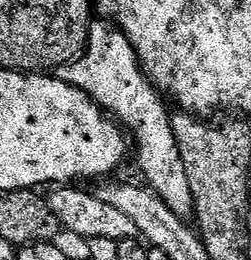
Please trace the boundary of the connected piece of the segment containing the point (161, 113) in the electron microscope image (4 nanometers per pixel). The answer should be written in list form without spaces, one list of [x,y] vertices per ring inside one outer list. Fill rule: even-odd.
[[[110,25],[91,26],[86,49],[72,63],[61,68],[60,78],[68,85],[80,89],[93,99],[107,116],[113,117],[128,132],[132,140],[132,151],[138,154],[138,167],[150,190],[155,191],[172,209],[172,213],[183,217],[194,210],[194,202],[188,189],[184,165],[180,161],[178,146],[172,137],[170,115],[162,108],[161,94],[152,94],[150,80],[138,64],[134,46],[121,31]],[[150,95],[152,96],[150,99]],[[134,138],[134,143],[133,139]]]

